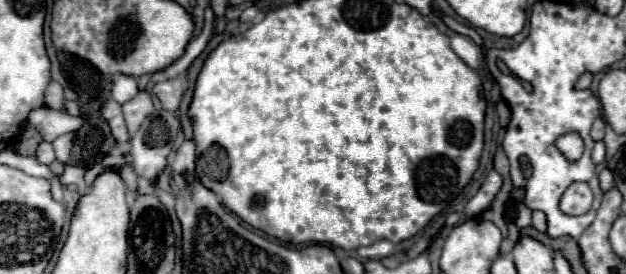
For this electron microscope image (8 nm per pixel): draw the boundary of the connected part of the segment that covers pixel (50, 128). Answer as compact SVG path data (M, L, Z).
M36 109L30 113L30 123L38 129L38 133L44 137L44 141L52 143L58 135L70 133L80 129L80 125L84 125L84 115L66 115L54 109Z

